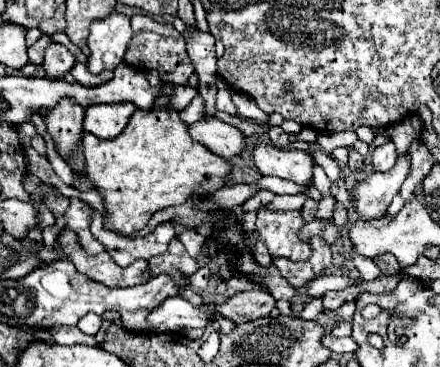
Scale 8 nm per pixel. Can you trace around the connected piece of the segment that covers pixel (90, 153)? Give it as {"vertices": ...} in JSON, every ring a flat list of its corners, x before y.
{"vertices":[[155,107,153,111,137,109,127,123,125,131,115,139,99,139,91,133,83,133,83,155,85,155,85,177,91,181,93,189,101,195,105,215,103,227,107,231,115,231,121,235,133,235,135,231,143,229,151,215,159,209,181,205,187,197,195,193,213,193,225,185,229,175,229,161,209,153,203,145,195,143,189,133,187,125,179,119,177,111,169,111,163,107]]}

